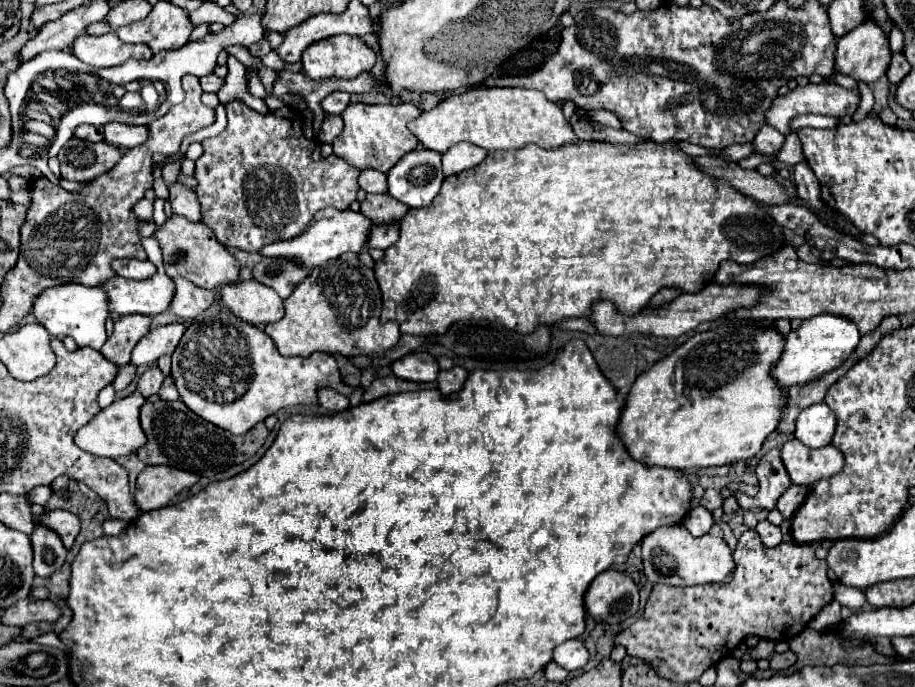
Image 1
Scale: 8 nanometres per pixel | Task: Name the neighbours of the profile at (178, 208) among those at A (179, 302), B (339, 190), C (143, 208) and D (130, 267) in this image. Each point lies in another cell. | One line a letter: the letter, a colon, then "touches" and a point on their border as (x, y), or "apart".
A: apart
B: touches (199, 203)
C: apart
D: apart

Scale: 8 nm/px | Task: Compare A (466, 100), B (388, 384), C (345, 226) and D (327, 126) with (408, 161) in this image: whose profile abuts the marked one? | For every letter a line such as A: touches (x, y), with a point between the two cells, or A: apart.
A: touches (432, 150)
B: apart
C: apart
D: apart

